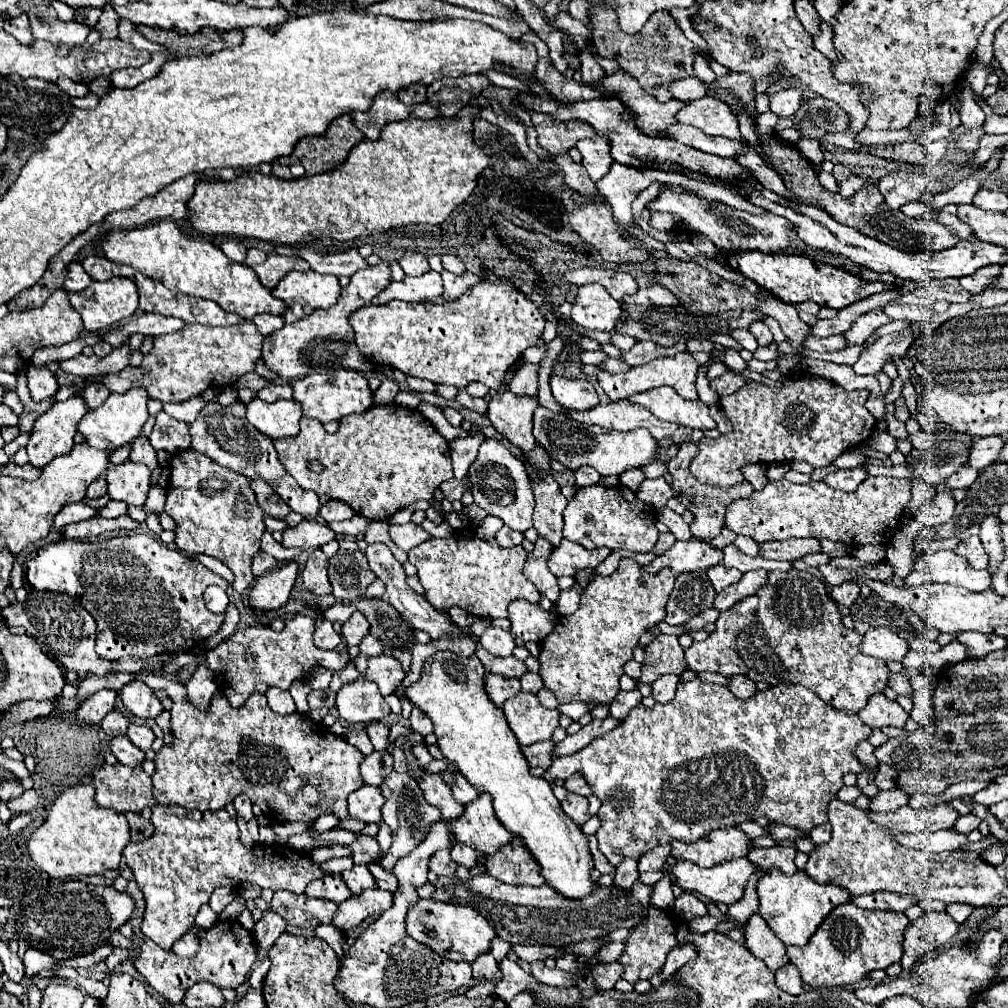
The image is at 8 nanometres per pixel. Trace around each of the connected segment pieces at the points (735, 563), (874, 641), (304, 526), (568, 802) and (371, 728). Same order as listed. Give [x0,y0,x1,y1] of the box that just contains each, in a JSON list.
[[723,544,791,572],[861,628,909,662],[283,520,335,550],[561,794,589,826],[367,722,389,750]]

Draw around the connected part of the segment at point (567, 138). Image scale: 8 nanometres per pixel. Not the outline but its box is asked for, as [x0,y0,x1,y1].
[531,114,595,156]

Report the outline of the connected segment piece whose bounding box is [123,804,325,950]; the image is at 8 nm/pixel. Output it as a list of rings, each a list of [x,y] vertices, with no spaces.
[[[155,804],[151,810],[153,810],[151,822],[155,826],[153,836],[147,842],[127,844],[127,848],[123,848],[123,856],[145,898],[141,932],[165,950],[171,948],[173,942],[179,940],[195,924],[199,908],[209,902],[213,890],[219,886],[239,888],[243,882],[251,882],[261,888],[269,888],[273,892],[289,890],[293,894],[303,894],[309,882],[325,876],[325,870],[321,868],[319,862],[313,862],[311,854],[295,852],[287,844],[271,844],[271,846],[255,844],[253,848],[245,848],[239,840],[239,828],[235,818],[229,816],[225,810],[201,812],[201,810],[185,810],[181,806],[161,806],[161,804]]]

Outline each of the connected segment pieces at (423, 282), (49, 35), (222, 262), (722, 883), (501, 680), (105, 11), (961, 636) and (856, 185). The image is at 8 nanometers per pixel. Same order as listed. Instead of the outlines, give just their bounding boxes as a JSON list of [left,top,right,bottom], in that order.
[[375,270,443,306],[27,4,89,44],[101,220,285,320],[671,858,755,906],[485,674,521,708],[97,4,119,40],[957,632,1007,658],[839,176,869,198]]

